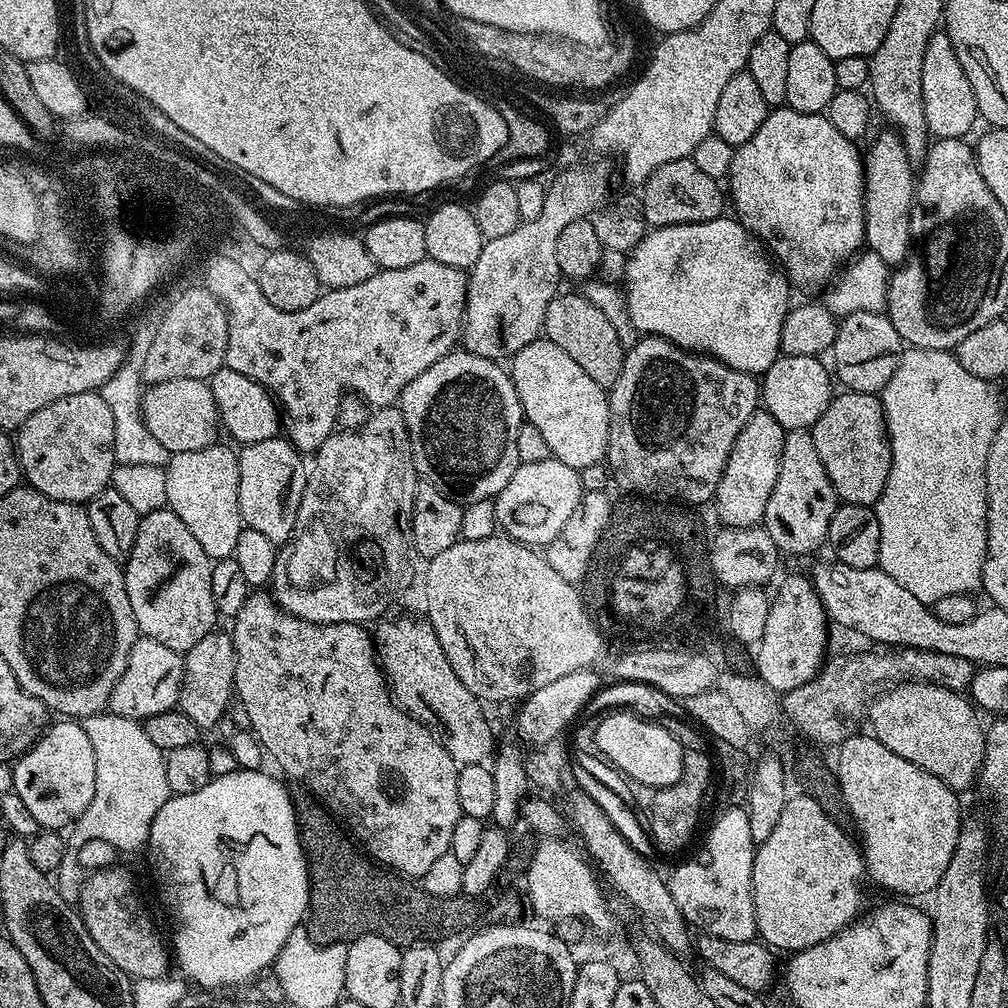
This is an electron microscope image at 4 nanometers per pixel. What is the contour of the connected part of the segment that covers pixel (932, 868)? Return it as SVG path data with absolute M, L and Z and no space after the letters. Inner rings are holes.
M857 734L846 738L835 749L836 764L834 771L840 783L840 794L848 813L852 816L855 831L860 831L858 844L862 849L864 867L867 875L876 884L889 888L892 892L901 892L904 896L920 896L931 893L938 886L942 874L946 874L946 865L950 863L950 854L954 854L954 846L960 833L960 799L946 782L934 778L926 770L914 766L914 762L906 762L906 758L898 758L894 750L886 750L881 740L875 735Z

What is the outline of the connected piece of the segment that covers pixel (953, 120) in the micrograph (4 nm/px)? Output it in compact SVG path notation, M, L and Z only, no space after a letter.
M943 30L933 34L922 58L922 102L928 131L933 137L942 140L967 137L978 121L974 86L970 86L970 78L966 78L966 70L962 70L962 62L958 62L958 54L954 54L954 46Z

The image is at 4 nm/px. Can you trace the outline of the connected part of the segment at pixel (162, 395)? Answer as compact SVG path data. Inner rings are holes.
M174 378L174 382L151 385L143 393L143 415L147 430L171 454L208 448L217 443L216 435L222 432L211 383L194 378Z

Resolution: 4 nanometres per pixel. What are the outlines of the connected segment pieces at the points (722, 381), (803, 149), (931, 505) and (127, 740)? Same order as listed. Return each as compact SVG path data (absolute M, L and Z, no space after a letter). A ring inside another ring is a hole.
M647 334L641 335L639 340L632 348L627 349L624 354L624 365L622 366L622 374L618 374L618 382L614 382L611 386L610 391L608 392L608 455L606 457L606 467L611 475L611 479L614 481L614 484L620 488L625 488L625 493L628 494L643 494L649 498L656 498L656 497L664 497L664 498L671 498L673 501L676 502L683 502L685 505L688 506L696 506L692 504L704 504L713 499L716 494L716 487L718 486L718 482L722 478L722 474L724 473L724 467L726 466L726 462L730 458L730 450L734 446L734 442L738 438L738 434L743 428L746 426L746 422L750 422L750 418L758 409L761 407L762 404L762 384L757 377L751 376L749 372L739 372L738 370L734 370L730 366L726 366L721 360L716 360L712 356L705 356L699 352L687 352L685 348L679 348L676 344L671 344L665 336L650 336Z
M787 106L773 107L762 126L754 130L754 138L736 148L726 181L731 207L736 207L735 219L759 237L795 287L823 289L841 265L865 247L864 161L861 149L856 148L857 141L839 133L827 115L806 114Z
M909 347L903 353L897 363L897 369L893 376L886 382L882 399L884 401L884 420L888 424L888 438L892 441L892 465L890 474L886 478L884 493L874 505L881 526L881 548L878 567L898 586L906 586L914 598L925 602L935 602L946 598L946 594L972 594L981 587L984 578L984 559L988 549L988 491L986 490L986 462L990 454L990 446L994 442L994 434L998 434L1000 423L1006 419L1004 404L1000 401L1000 396L996 393L995 383L974 378L974 374L969 374L958 362L958 358L951 351L930 350L929 348Z
M104 712L83 717L82 723L90 746L94 746L96 777L94 798L90 798L90 806L74 821L71 839L77 845L91 840L110 842L120 854L143 849L158 810L173 795L170 782L166 782L165 753L150 742L150 734L146 734L141 721Z

